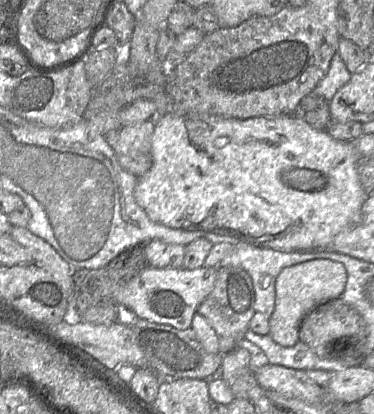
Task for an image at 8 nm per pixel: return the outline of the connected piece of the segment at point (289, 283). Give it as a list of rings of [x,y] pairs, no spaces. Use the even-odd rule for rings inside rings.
[[[314,259],[285,267],[275,281],[275,308],[270,316],[269,335],[279,345],[292,347],[299,342],[302,320],[317,306],[340,298],[346,285],[343,264],[330,259]]]

